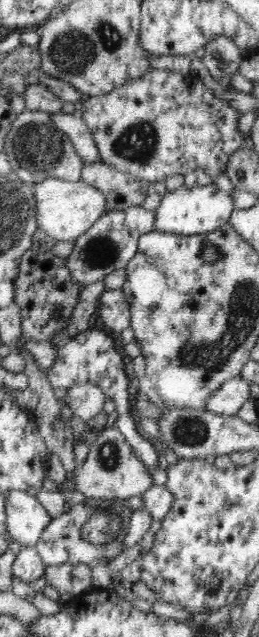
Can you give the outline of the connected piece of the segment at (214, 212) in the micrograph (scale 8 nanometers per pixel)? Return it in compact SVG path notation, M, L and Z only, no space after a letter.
M196 184L193 188L180 188L175 191L166 191L161 197L160 206L155 211L154 230L169 232L182 236L205 234L213 232L229 221L229 216L234 209L232 196L220 190L215 184L201 186Z

